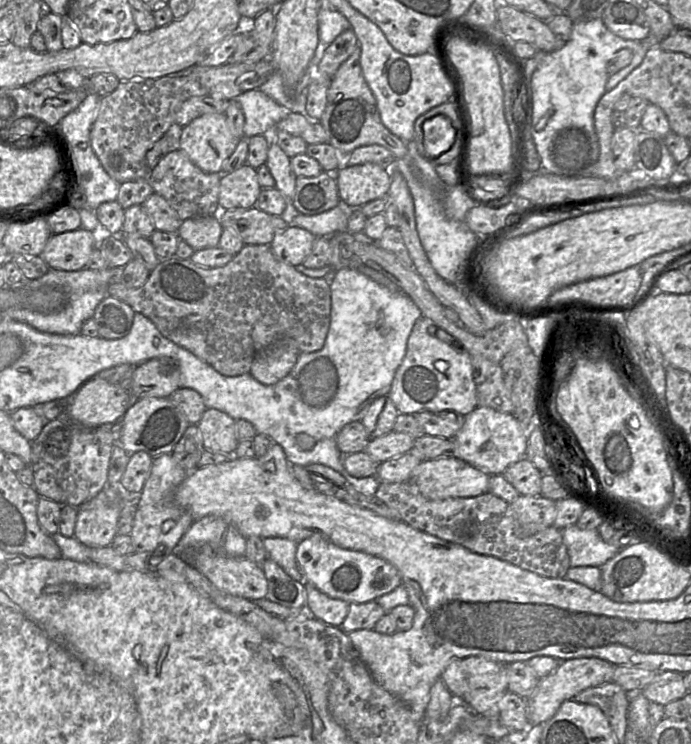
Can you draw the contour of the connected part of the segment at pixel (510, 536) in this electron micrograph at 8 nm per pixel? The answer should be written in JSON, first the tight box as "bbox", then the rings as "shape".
{"bbox":[374,481,571,578],"shape":[[[413,481],[380,482],[374,496],[396,510],[400,520],[411,527],[459,544],[472,552],[495,556],[550,578],[565,578],[571,567],[560,529],[552,525],[532,536],[519,537],[518,523],[510,504],[489,491],[475,497],[432,500],[424,497]]]}

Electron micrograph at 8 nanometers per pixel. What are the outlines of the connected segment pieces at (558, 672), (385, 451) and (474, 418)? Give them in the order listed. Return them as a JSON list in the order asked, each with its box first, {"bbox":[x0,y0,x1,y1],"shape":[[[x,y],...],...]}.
[{"bbox":[524,657,617,725],"shape":[[[597,657],[573,658],[561,661],[551,674],[539,678],[533,695],[530,698],[524,698],[527,699],[529,725],[545,723],[555,715],[564,701],[573,699],[582,690],[613,682],[615,666],[617,665]]]},{"bbox":[364,431,415,463],"shape":[[[391,431],[383,436],[370,439],[364,451],[376,462],[381,463],[411,451],[415,440],[409,434]]]},{"bbox":[453,406,527,474],"shape":[[[478,406],[464,416],[464,425],[453,440],[453,456],[487,473],[500,474],[511,464],[526,456],[527,429],[512,413],[499,412],[491,407]]]}]

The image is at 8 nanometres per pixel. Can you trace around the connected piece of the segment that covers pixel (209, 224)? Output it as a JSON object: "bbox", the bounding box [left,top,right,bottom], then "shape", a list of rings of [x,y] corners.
{"bbox":[177,215,223,251],"shape":[[[213,215],[183,220],[177,234],[195,251],[198,251],[218,247],[222,232],[223,227],[218,215]]]}

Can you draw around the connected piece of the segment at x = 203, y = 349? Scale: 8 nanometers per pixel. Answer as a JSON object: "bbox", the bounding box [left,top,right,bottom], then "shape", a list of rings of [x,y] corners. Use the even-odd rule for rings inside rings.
{"bbox":[107,245,331,376],"shape":[[[245,245],[234,255],[233,259],[224,266],[209,268],[195,264],[190,258],[180,259],[172,257],[160,261],[150,272],[147,281],[138,288],[128,288],[120,280],[108,286],[107,295],[127,303],[135,312],[148,317],[162,333],[162,335],[177,345],[189,350],[198,358],[211,365],[218,373],[225,376],[237,376],[249,373],[256,351],[269,345],[281,337],[289,337],[296,341],[300,353],[310,353],[320,350],[325,342],[330,325],[331,291],[328,278],[311,278],[297,271],[293,265],[278,260],[272,252],[270,245]]]}

